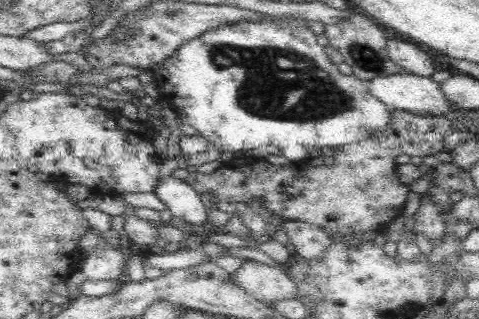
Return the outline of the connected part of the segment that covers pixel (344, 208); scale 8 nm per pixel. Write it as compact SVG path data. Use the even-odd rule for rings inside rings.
M395 112L395 122L391 125L391 128L387 131L387 133L382 134L378 140L360 142L360 144L355 144L352 146L340 146L340 148L336 147L334 149L334 166L332 168L324 168L323 166L310 166L307 164L303 164L302 162L291 162L290 164L282 167L278 167L276 165L272 165L268 163L264 158L258 158L253 156L248 160L248 157L243 158L243 161L239 159L232 159L227 163L222 164L213 172L199 172L195 171L193 173L189 173L186 181L190 186L194 187L194 190L204 198L204 201L209 203L209 200L214 200L217 198L222 202L230 202L230 204L234 204L234 202L240 202L240 204L244 204L244 206L248 206L250 202L254 202L254 200L261 200L262 204L260 208L264 208L270 216L276 216L278 220L280 220L281 224L287 224L288 222L300 222L304 224L316 225L319 226L328 236L356 236L356 234L370 234L370 232L381 232L383 229L386 229L389 226L390 220L397 216L403 216L404 204L408 202L408 196L410 196L410 188L408 185L405 185L397 175L397 163L394 161L396 156L400 156L400 154L408 154L412 156L430 156L430 154L436 155L439 152L445 150L444 146L446 146L446 138L448 136L452 136L456 130L454 130L454 124L450 120L447 119L430 119L425 117L420 117L416 115L412 115L404 112Z

